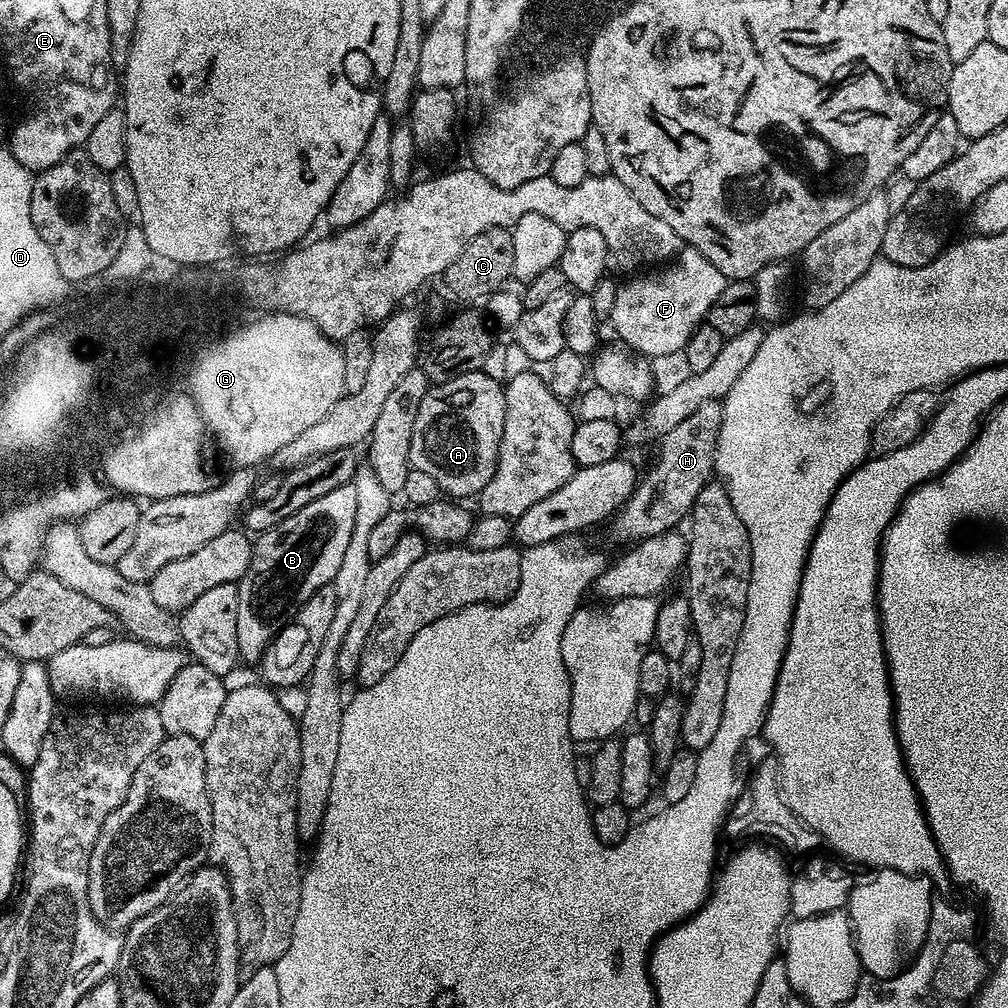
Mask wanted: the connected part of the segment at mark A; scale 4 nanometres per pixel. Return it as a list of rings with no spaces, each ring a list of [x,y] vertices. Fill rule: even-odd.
[[[467,372],[437,383],[429,387],[422,406],[418,406],[414,438],[410,442],[412,467],[432,474],[441,493],[452,498],[479,497],[486,482],[490,482],[500,456],[506,398],[501,381],[486,373]]]

